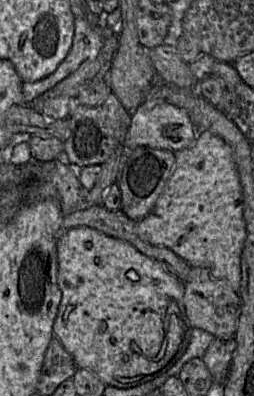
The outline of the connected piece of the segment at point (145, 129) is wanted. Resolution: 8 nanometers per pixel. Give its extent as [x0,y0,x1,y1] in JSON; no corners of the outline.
[123,100,197,164]

